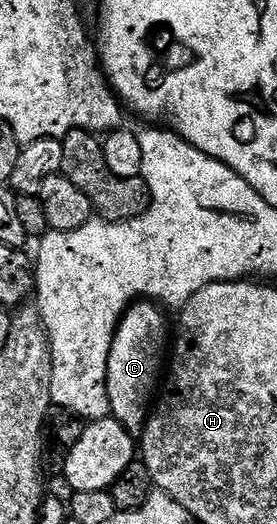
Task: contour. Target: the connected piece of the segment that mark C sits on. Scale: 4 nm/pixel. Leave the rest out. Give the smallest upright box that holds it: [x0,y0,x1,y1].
[106,300,170,435]

